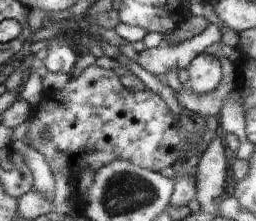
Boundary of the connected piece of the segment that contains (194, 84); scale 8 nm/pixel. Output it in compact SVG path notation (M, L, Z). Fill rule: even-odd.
M206 52L196 55L186 69L189 74L187 86L196 94L214 92L222 80L220 61Z

